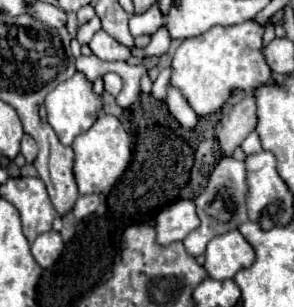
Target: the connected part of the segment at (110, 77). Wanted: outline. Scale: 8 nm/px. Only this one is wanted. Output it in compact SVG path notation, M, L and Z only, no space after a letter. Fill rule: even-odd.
M106 73L103 76L104 90L113 96L117 96L123 87L121 77L116 73Z

